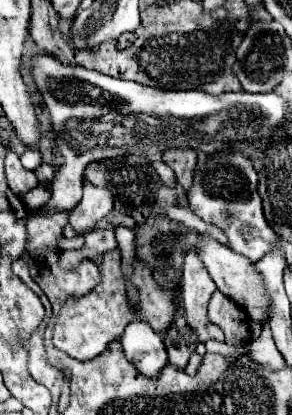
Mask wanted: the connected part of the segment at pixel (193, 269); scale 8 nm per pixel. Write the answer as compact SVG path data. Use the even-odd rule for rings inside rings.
M196 253L186 255L186 263L182 269L182 305L184 305L184 317L188 327L198 335L200 343L206 343L208 339L224 341L224 333L218 325L208 321L206 309L212 293L216 291L216 283L204 269L204 263Z

